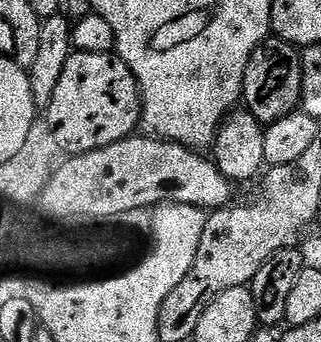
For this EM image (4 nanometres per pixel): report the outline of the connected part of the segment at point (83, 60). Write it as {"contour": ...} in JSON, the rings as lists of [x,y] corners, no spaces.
{"contour":[[[74,52],[63,68],[63,76],[59,76],[59,84],[55,84],[55,96],[51,96],[47,117],[47,125],[66,155],[95,152],[130,137],[136,131],[133,129],[141,126],[141,90],[131,68],[127,68],[116,53]]]}

